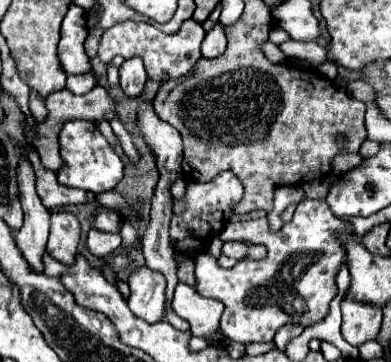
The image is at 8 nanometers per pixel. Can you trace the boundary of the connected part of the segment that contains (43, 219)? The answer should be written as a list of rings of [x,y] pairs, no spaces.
[[[28,160],[18,164],[18,192],[24,210],[24,226],[16,232],[16,244],[30,266],[40,272],[50,230],[50,214],[36,194],[36,176]]]

